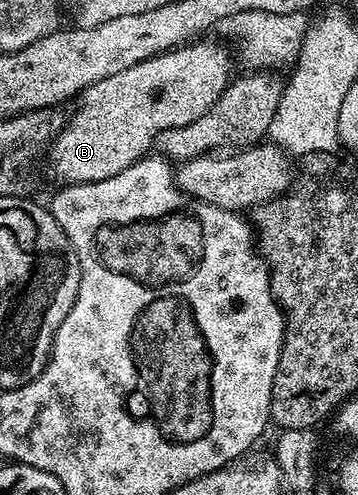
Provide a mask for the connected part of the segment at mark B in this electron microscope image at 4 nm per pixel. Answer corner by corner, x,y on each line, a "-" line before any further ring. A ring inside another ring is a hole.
205,40
177,46
141,64
133,64
133,68
125,68
125,72
117,72
117,76
105,76
105,80
97,80
97,84
89,84
89,88
79,93
75,111
71,118
69,114
69,121
51,140
45,154
46,161
51,161
51,174
59,184
66,187
109,180
109,176
125,172
125,168
144,157
156,145
159,134
201,120
201,116
213,108
232,81
231,54
219,42
201,41

